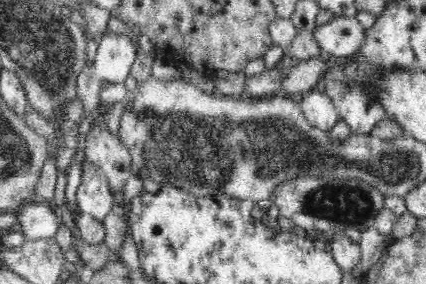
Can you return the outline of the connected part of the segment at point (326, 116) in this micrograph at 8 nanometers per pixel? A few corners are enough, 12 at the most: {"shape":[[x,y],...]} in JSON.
{"shape":[[316,89],[297,101],[307,121],[331,130],[340,118]]}

